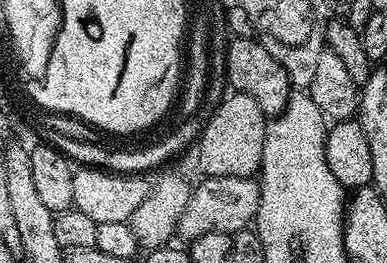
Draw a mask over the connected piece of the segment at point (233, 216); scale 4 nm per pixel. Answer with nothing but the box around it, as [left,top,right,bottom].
[176,176,261,240]

